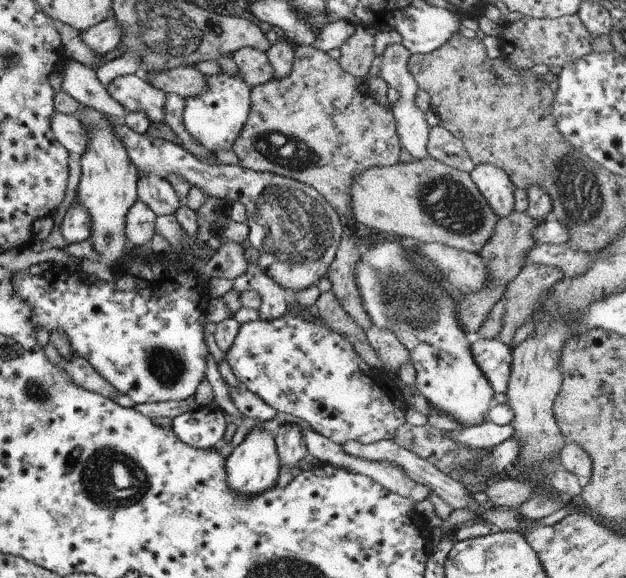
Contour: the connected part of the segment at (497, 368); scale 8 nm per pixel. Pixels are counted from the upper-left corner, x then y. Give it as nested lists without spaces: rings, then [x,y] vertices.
[[[475,337],[469,345],[471,358],[477,368],[487,378],[493,392],[507,392],[507,383],[511,372],[511,352],[513,348],[499,339],[483,340]]]

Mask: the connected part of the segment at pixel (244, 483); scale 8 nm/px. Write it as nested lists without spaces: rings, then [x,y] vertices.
[[[257,427],[251,429],[241,443],[233,447],[228,458],[225,459],[227,486],[237,496],[257,496],[259,492],[263,492],[276,484],[280,469],[279,456],[277,456],[274,438],[268,431]]]

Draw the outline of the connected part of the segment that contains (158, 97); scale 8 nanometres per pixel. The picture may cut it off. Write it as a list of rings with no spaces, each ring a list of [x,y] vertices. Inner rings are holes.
[[[130,74],[117,76],[105,85],[107,94],[129,112],[143,112],[150,124],[164,123],[165,94],[147,81]]]

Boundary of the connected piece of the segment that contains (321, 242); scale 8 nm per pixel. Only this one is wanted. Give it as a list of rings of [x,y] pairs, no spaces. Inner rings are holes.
[[[105,115],[115,138],[123,144],[129,160],[136,168],[136,176],[155,174],[167,178],[171,174],[183,178],[192,187],[207,193],[208,197],[224,200],[226,204],[243,204],[249,226],[246,244],[256,248],[259,257],[256,265],[288,293],[303,292],[307,286],[325,278],[335,256],[343,228],[335,210],[309,185],[268,172],[255,172],[238,165],[219,162],[210,165],[171,141],[153,138],[147,133],[135,134]]]

